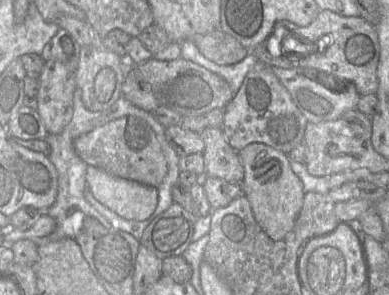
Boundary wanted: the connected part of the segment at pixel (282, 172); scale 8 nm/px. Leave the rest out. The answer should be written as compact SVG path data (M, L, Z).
M257 142L237 152L244 168L246 197L256 221L273 240L284 239L295 225L305 194L302 181L291 169L288 154Z

